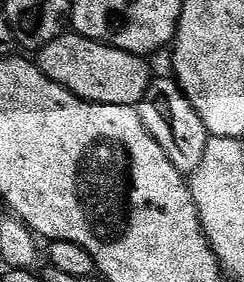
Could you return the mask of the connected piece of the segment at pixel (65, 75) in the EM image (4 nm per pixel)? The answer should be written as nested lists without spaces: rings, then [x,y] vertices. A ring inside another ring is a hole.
[[[64,32],[51,42],[42,43],[40,50],[43,51],[37,57],[37,65],[45,77],[87,102],[135,106],[146,99],[147,85],[153,77],[146,57],[108,46],[105,42],[94,42],[74,32]]]

